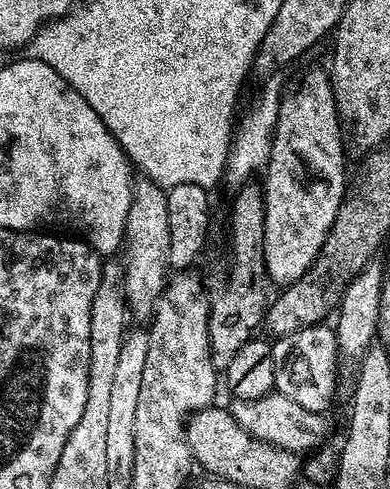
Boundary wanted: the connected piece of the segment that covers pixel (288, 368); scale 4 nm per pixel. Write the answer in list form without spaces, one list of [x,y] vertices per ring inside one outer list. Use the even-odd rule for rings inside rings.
[[[329,324],[309,325],[287,337],[279,337],[273,342],[274,388],[288,399],[300,403],[313,413],[325,414],[330,400],[334,397],[334,357],[336,358],[336,333]]]

